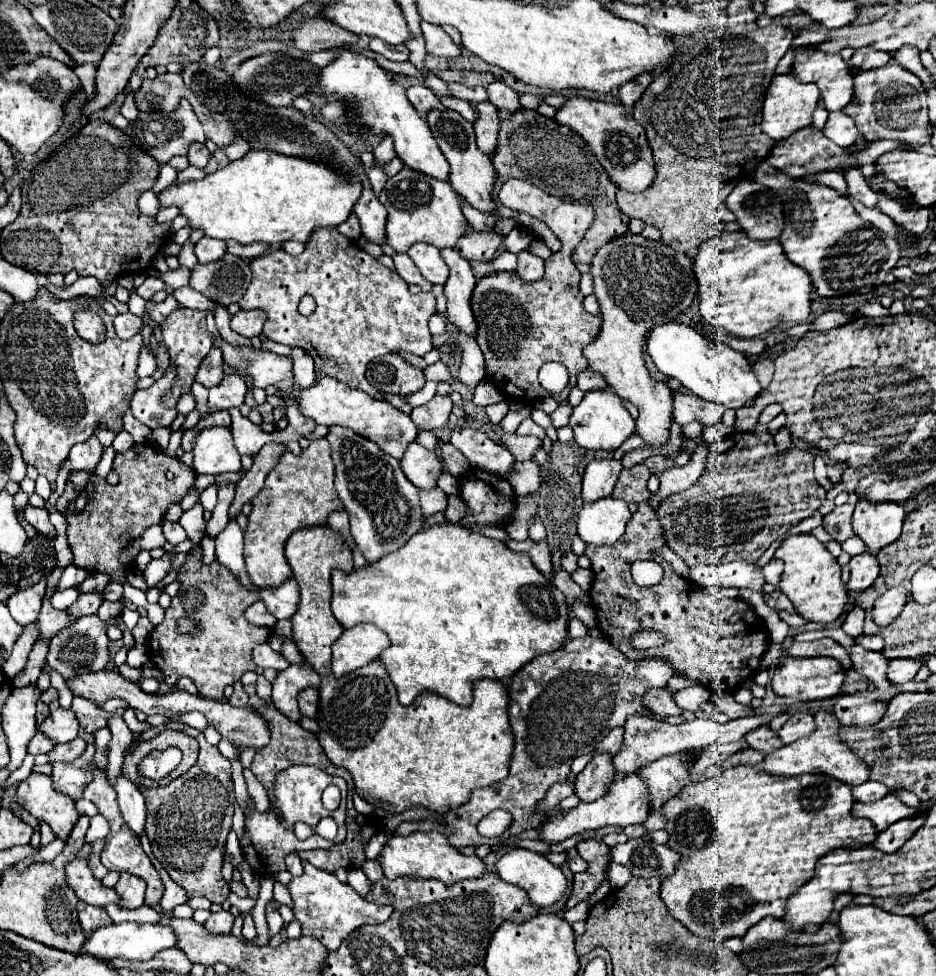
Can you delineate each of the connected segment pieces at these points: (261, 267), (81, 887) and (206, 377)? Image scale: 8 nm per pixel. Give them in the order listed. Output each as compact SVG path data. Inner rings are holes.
M315 228L305 244L305 252L299 256L291 256L281 248L269 250L267 254L251 260L251 272L253 280L245 296L239 300L239 306L261 308L267 314L263 332L269 340L283 342L293 348L305 348L305 352L315 360L315 370L321 370L321 374L329 374L351 388L367 392L369 384L365 380L365 368L377 356L399 350L423 356L433 350L433 340L427 326L431 314L437 312L433 292L419 292L413 296L407 290L407 282L397 272L381 266L373 256L359 250L335 228ZM303 294L311 294L317 302L311 316L301 316L297 312L297 304Z
M67 874L69 886L75 890L79 900L93 906L107 906L107 904L119 904L121 898L113 888L105 888L99 880L93 878L93 874Z
M213 346L207 358L201 362L195 380L201 382L205 388L209 388L209 386L219 384L221 378L223 378L223 358L221 358L221 350Z

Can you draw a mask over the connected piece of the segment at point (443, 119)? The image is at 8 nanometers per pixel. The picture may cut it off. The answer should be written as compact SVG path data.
M429 110L427 112L427 124L443 152L443 156L447 158L451 170L449 170L449 184L453 186L453 190L457 194L461 194L465 200L471 202L471 206L475 206L477 210L485 212L485 214L493 214L493 200L491 200L491 190L493 190L493 182L495 182L495 170L493 164L489 160L487 154L483 154L477 148L475 142L475 132L473 132L473 124L467 122L459 112L455 110Z

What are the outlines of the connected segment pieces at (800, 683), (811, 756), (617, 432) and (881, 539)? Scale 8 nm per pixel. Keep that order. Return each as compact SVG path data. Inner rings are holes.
M787 656L787 658L783 658L781 666L773 670L771 688L777 696L787 696L795 702L807 702L807 700L837 696L841 686L843 686L843 680L845 680L843 668L835 658L827 658L827 656L793 658L793 656Z
M819 710L815 714L815 732L811 732L809 736L803 736L799 738L797 742L793 744L785 744L781 748L777 748L775 752L767 754L759 764L757 768L765 770L767 774L773 774L773 776L801 776L801 774L807 774L807 772L821 772L821 774L829 774L845 784L863 784L869 780L869 770L867 770L867 764L857 758L839 738L839 728L841 724L837 722L837 718L831 714L831 712L823 712Z
M609 388L587 392L581 404L573 408L569 424L575 432L575 442L591 450L617 450L625 442L625 438L635 432L635 420L623 406L623 400Z
M859 498L853 512L853 530L871 552L879 552L901 534L905 510L901 502L871 502Z

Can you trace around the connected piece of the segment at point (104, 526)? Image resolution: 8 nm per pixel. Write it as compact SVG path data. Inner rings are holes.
M147 442L147 446L145 444L133 444L129 450L117 452L115 454L115 462L113 462L113 470L119 476L119 484L111 486L105 478L99 478L99 476L91 474L87 486L83 488L83 492L87 492L87 504L85 504L85 508L81 512L77 512L75 510L75 500L71 500L69 506L67 506L67 510L63 512L63 516L67 520L67 542L71 546L71 552L75 554L73 564L81 566L81 568L87 568L91 572L107 574L111 578L111 582L125 584L127 582L127 566L119 562L119 556L133 542L137 542L149 526L153 526L153 524L161 526L165 522L167 508L171 504L179 504L183 500L183 496L187 494L187 490L191 488L191 484L195 480L195 472L187 464L183 464L179 458L165 456L165 452L159 452L149 442ZM167 470L175 470L175 480L167 480L165 478Z

